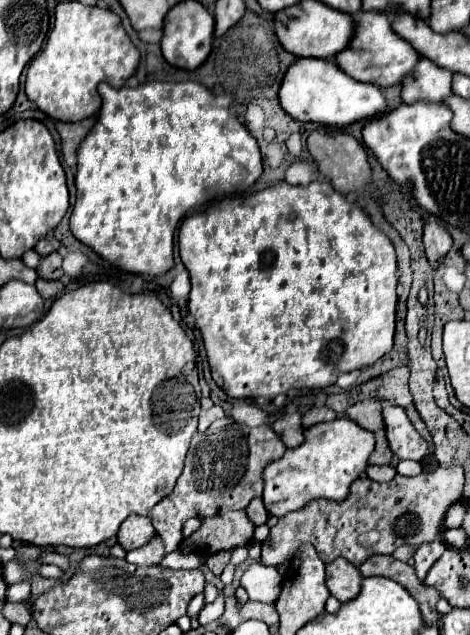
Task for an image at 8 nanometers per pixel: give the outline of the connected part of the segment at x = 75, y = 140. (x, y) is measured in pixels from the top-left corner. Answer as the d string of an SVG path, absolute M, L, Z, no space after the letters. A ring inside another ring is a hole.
M85 119L85 121L77 121L77 123L57 123L57 131L61 135L63 161L69 167L77 165L77 149L81 145L81 141L89 135L93 125L95 125L95 119Z

